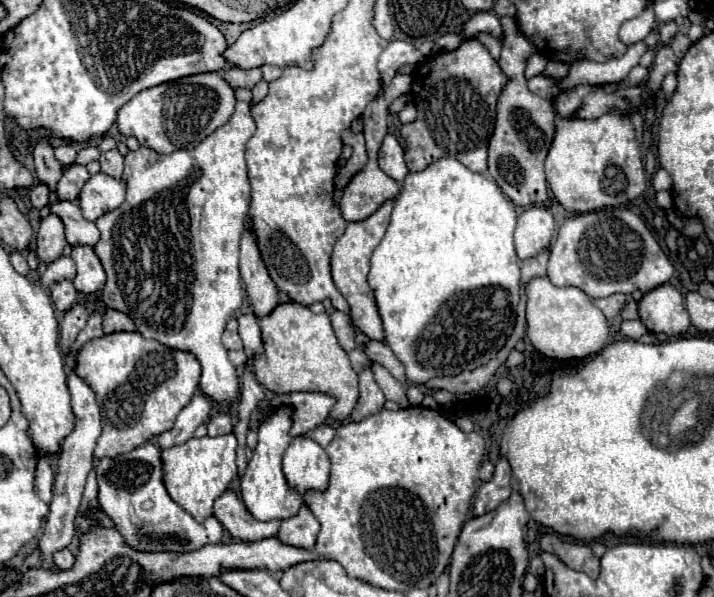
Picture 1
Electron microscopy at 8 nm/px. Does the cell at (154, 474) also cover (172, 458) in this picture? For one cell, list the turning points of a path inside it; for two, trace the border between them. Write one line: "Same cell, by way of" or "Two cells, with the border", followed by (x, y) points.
Two cells, with the border (161, 450), (166, 490), (168, 490), (172, 500), (180, 504), (191, 515)

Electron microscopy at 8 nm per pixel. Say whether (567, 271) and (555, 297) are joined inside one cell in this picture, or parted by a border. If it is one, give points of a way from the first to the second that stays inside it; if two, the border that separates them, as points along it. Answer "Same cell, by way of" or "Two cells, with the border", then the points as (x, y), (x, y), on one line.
Two cells, with the border (547, 277), (556, 286), (580, 288), (580, 290), (583, 290), (593, 299)

